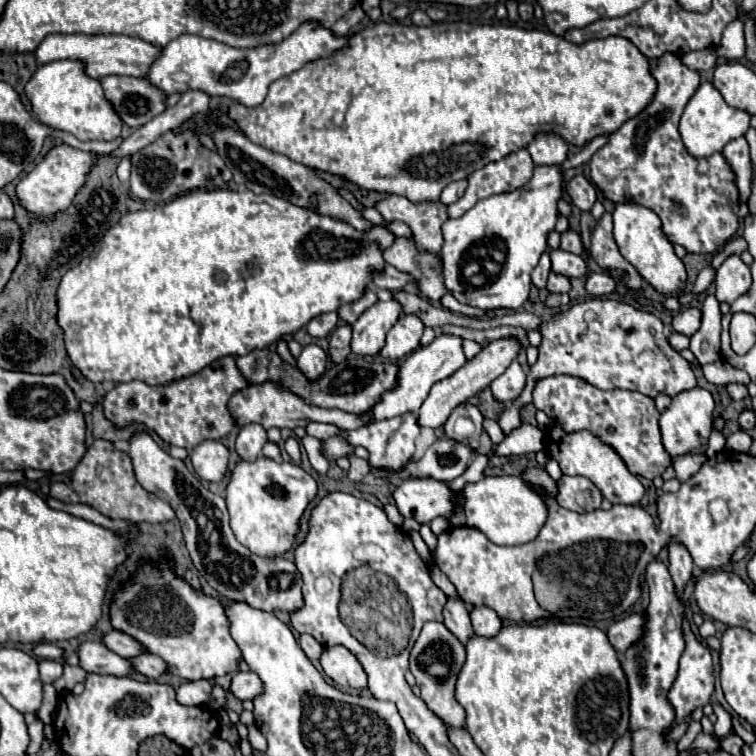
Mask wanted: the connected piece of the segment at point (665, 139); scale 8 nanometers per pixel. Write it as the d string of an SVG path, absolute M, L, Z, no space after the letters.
M663 54L657 60L653 78L657 82L657 90L647 108L641 110L637 116L629 118L617 132L609 136L609 142L593 154L589 162L591 180L603 190L605 198L609 198L611 202L633 200L645 208L651 208L661 218L663 232L671 244L679 244L693 254L715 254L717 250L721 250L721 246L727 244L727 240L735 236L739 228L739 190L735 184L735 172L721 152L707 158L693 158L679 138L679 118L685 110L685 104L699 88L699 72L683 66L675 54Z

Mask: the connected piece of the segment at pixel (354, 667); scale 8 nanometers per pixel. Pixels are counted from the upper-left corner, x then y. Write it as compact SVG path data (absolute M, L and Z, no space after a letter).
M329 646L323 648L323 654L319 658L323 672L339 686L345 688L365 688L367 686L367 676L357 662L357 658L343 646Z

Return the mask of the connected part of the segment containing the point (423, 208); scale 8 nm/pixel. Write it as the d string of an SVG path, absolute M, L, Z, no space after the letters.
M387 196L383 198L377 206L379 214L393 222L405 222L419 246L419 250L429 250L429 252L439 252L443 246L443 236L441 236L441 226L449 218L447 216L447 206L441 202L423 202L423 204L413 204L403 196Z

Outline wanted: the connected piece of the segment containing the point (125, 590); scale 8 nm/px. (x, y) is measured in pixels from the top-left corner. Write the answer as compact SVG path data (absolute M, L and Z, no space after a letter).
M171 554L161 556L159 560L141 558L137 570L131 574L129 580L121 584L121 588L113 594L109 604L109 620L111 626L131 638L135 638L143 650L163 658L167 664L167 672L179 676L183 680L199 680L207 678L213 680L215 676L225 676L237 670L241 660L241 650L233 642L229 634L229 622L223 612L223 604L217 598L207 596L203 590L191 588L175 570L175 560Z

